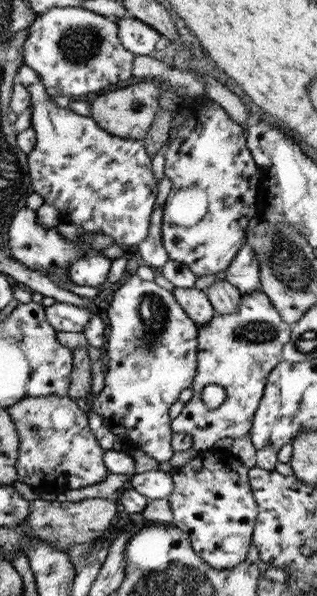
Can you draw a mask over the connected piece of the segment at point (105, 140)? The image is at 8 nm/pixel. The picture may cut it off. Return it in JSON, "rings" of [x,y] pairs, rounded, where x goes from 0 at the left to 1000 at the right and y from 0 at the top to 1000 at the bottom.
{"rings":[[[63,109],[50,124],[95,163],[91,213],[110,221],[110,240],[82,260],[95,317],[123,326],[139,341],[177,349],[192,379],[215,379],[259,391],[322,391],[350,396],[360,406],[385,414],[442,409],[467,393],[467,367],[492,332],[495,312],[473,280],[476,268],[461,262],[451,238],[341,225],[290,196],[252,195],[215,181],[183,180],[158,168],[126,129],[91,111]]]}

